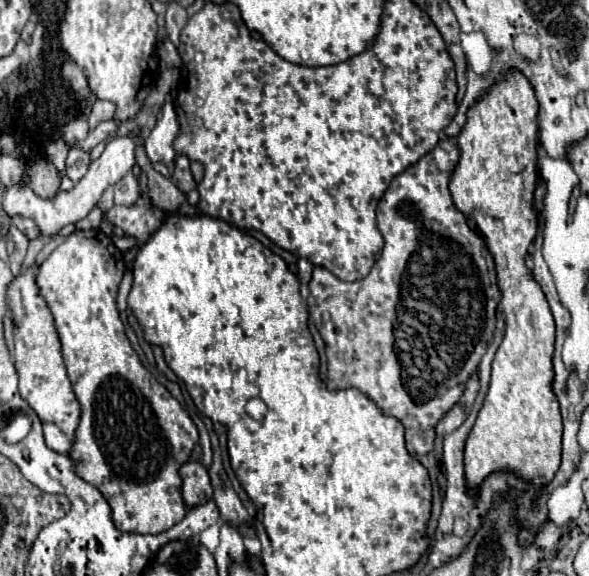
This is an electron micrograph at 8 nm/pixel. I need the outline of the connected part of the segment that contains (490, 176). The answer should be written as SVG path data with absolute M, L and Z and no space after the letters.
M507 71L505 77L495 81L467 111L467 123L457 137L459 163L449 179L449 191L455 207L467 217L471 229L483 237L487 243L497 269L499 289L503 293L501 309L505 315L505 337L493 361L493 373L489 383L489 393L485 397L483 409L467 437L465 445L465 475L467 485L475 489L481 481L499 469L515 471L519 477L529 479L533 485L541 487L549 483L561 463L561 413L555 393L551 389L553 381L553 343L555 343L555 323L549 311L547 299L541 287L533 281L525 267L527 249L537 235L537 217L533 209L533 191L537 183L537 99L535 91L521 75L521 71Z

